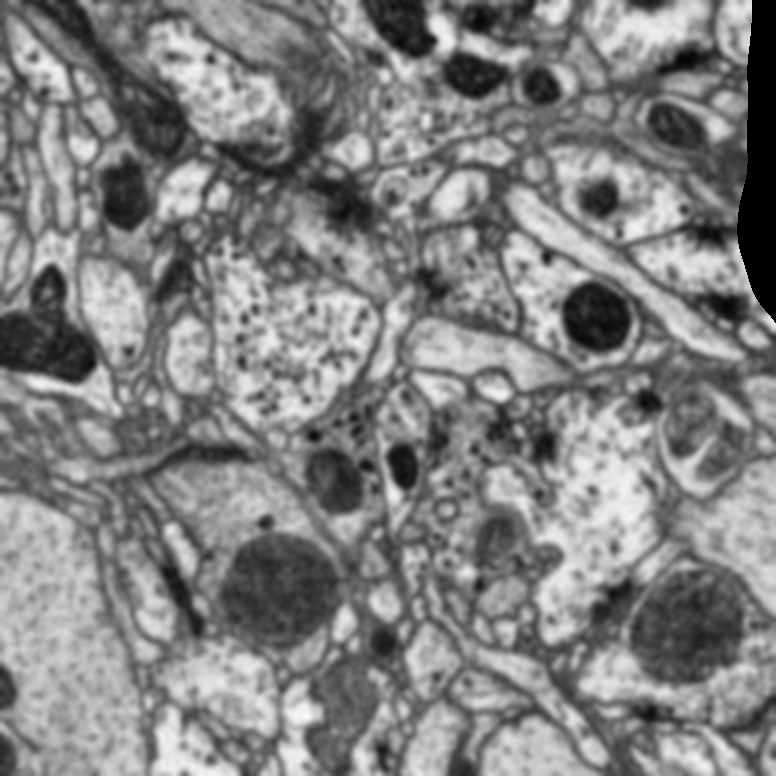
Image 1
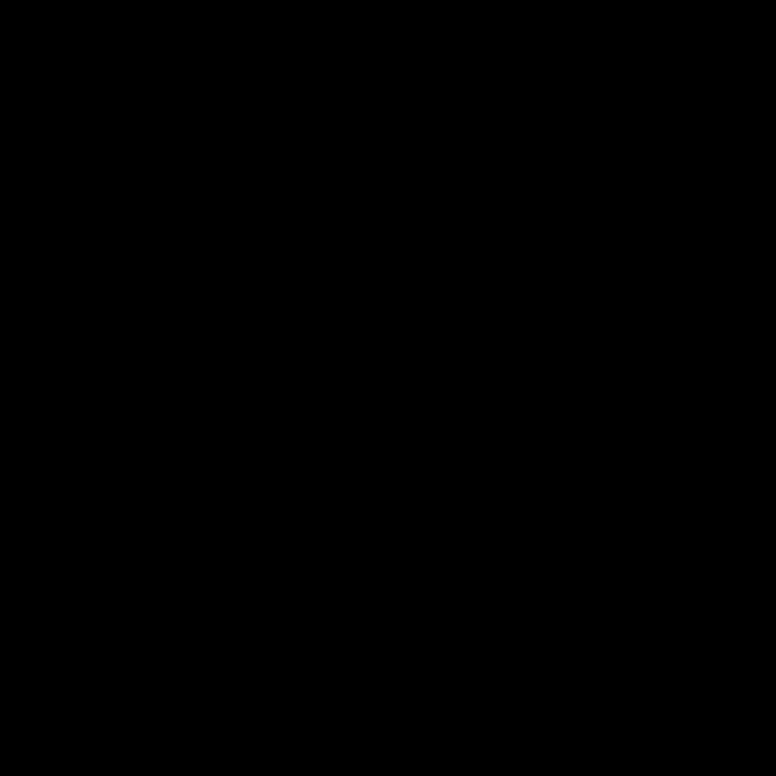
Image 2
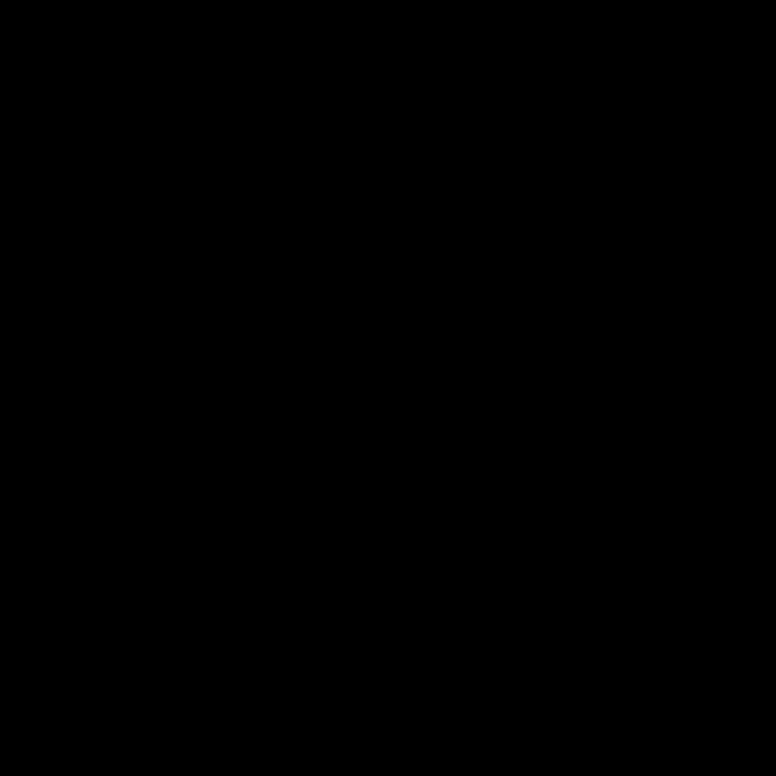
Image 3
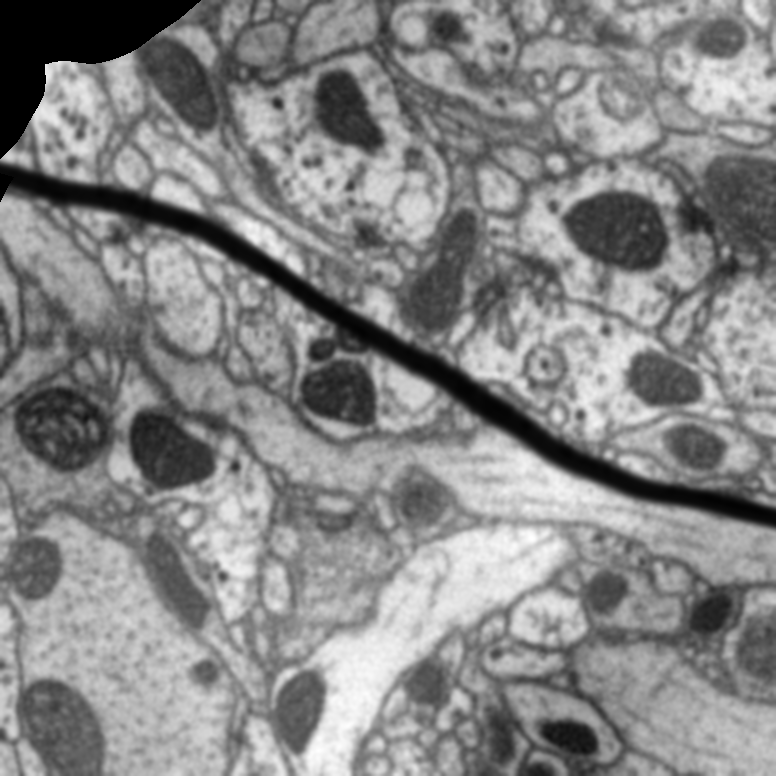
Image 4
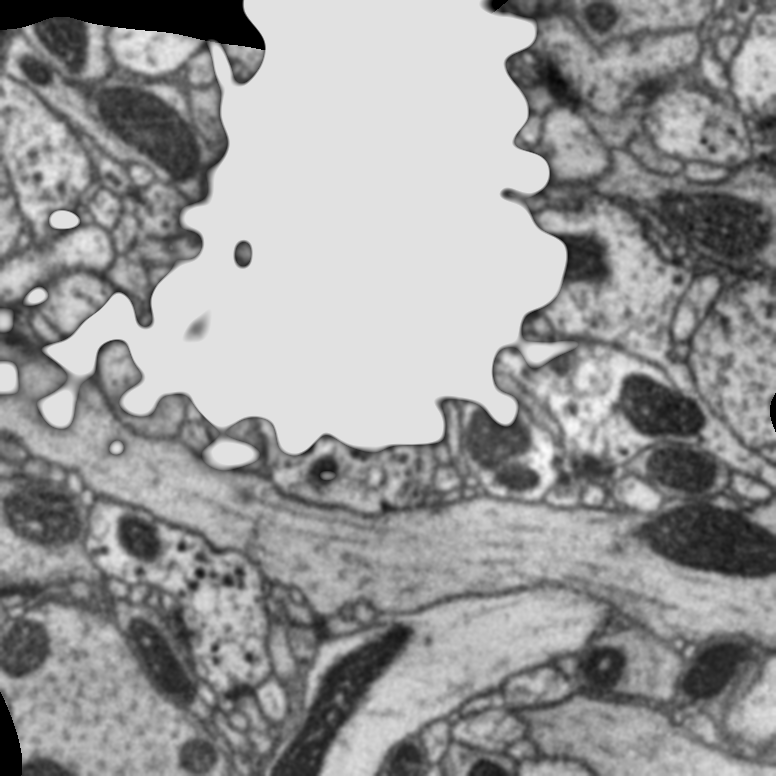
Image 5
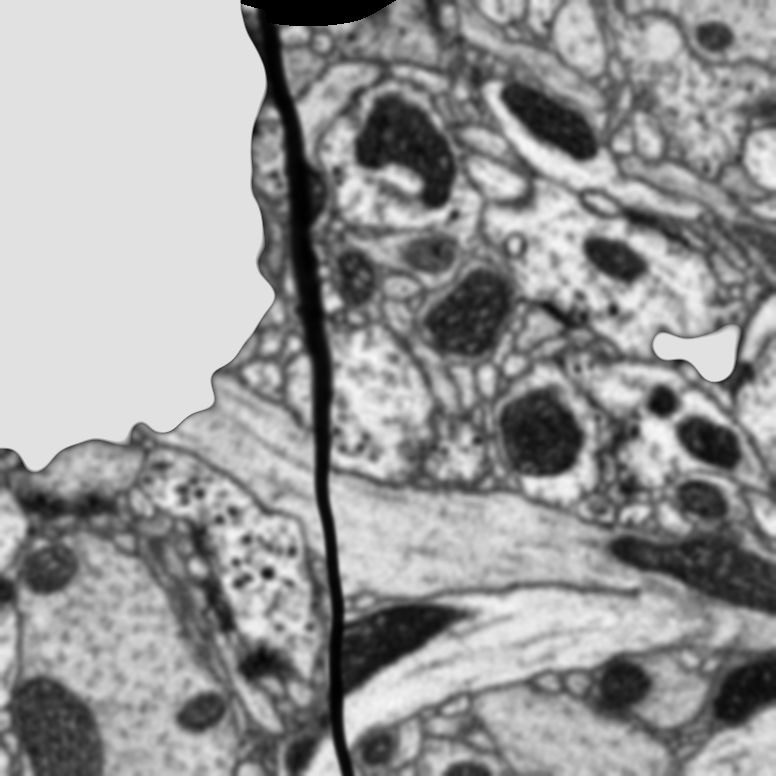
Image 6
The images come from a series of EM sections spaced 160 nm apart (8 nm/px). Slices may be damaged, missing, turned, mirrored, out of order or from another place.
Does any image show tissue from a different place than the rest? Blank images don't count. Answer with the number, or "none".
none

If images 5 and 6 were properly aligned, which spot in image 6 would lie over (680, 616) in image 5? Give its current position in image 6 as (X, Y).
(686, 644)

